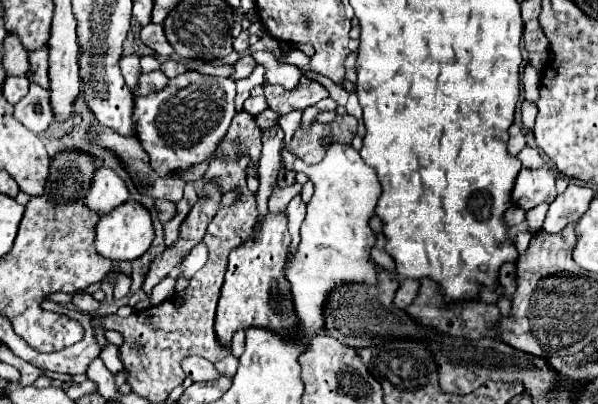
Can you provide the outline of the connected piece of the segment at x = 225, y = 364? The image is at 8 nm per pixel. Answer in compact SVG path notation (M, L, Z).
M229 355L229 357L225 357L225 359L221 359L219 363L215 363L215 367L221 371L221 373L229 373L229 375L233 375L235 371L237 371L237 357L233 357L233 355Z

